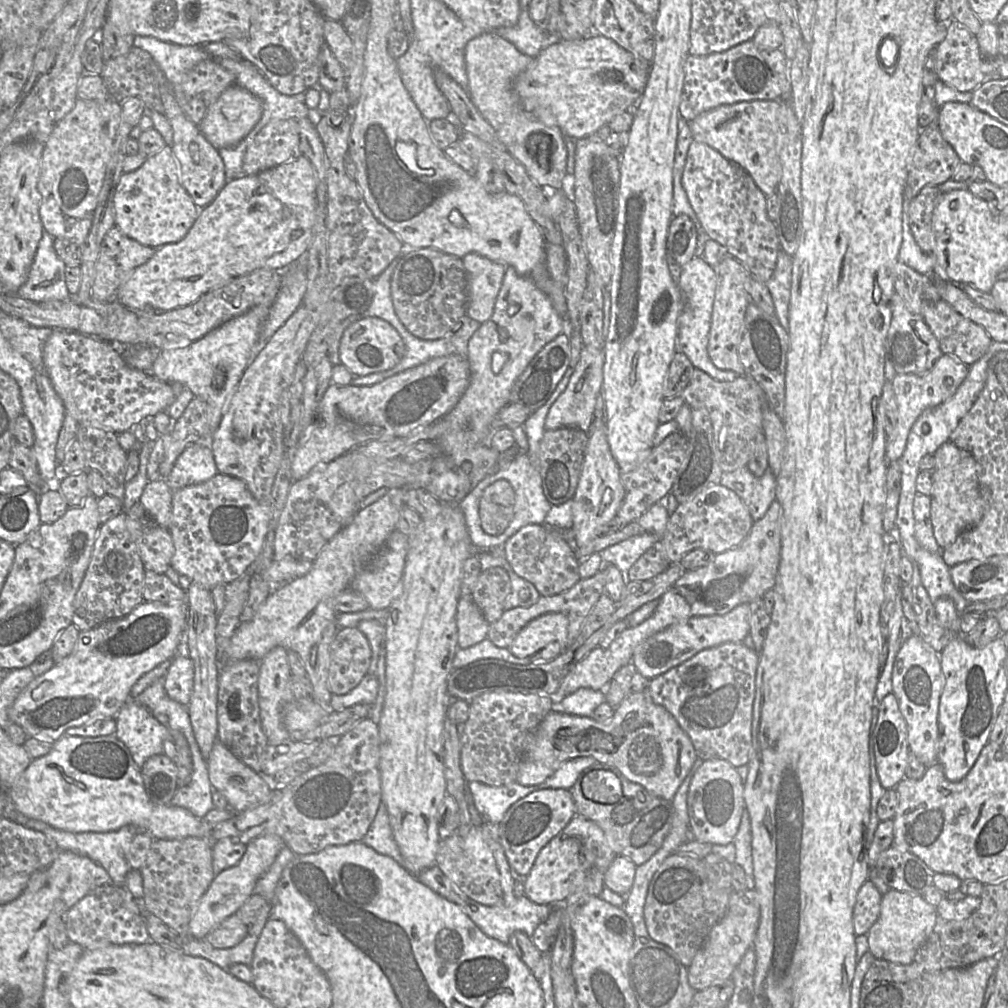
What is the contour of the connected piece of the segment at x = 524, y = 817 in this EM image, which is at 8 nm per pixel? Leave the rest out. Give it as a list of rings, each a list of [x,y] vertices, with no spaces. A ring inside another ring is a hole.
[[[540,789],[516,801],[499,823],[499,841],[510,867],[525,878],[540,850],[576,815],[570,790]]]

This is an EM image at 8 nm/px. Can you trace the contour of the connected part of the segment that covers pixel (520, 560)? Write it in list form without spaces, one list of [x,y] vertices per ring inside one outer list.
[[[543,524],[522,527],[502,545],[504,555],[514,573],[532,583],[541,596],[560,594],[581,580],[579,560],[567,539]]]

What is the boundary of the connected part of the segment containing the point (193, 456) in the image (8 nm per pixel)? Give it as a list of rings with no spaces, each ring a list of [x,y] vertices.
[[[191,445],[176,460],[170,474],[164,479],[172,491],[209,480],[218,474],[213,452],[209,445]]]

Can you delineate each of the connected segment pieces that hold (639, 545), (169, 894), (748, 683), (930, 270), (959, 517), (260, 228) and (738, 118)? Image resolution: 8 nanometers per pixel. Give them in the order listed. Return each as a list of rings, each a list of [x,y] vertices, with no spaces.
[[[643,533],[601,550],[604,563],[611,564],[625,574],[648,549],[659,542],[652,533]]]
[[[200,837],[153,839],[147,858],[139,869],[144,890],[142,908],[181,937],[190,937],[189,922],[215,877],[211,846],[209,839]]]
[[[727,642],[701,650],[680,665],[650,679],[646,691],[655,704],[663,706],[671,713],[689,736],[698,758],[702,760],[721,758],[734,767],[741,767],[748,764],[752,744],[753,703],[758,663],[759,653],[743,642]]]
[[[903,214],[903,242],[899,251],[899,261],[926,276],[935,274],[935,260],[925,254],[914,239],[906,218]]]
[[[948,441],[933,456],[931,522],[935,540],[944,549],[954,543],[961,533],[980,523],[984,514],[984,500],[979,491],[978,464],[969,452]]]
[[[299,156],[277,167],[262,171],[255,175],[240,175],[226,182],[215,199],[200,209],[198,217],[186,236],[175,243],[164,244],[155,249],[148,261],[136,267],[127,279],[118,287],[115,298],[124,306],[134,311],[168,311],[195,302],[203,294],[217,285],[237,276],[241,276],[257,269],[283,270],[294,263],[306,252],[312,241],[313,227],[317,219],[317,176],[312,163],[304,156]]]
[[[750,100],[724,104],[688,122],[694,140],[718,151],[742,167],[766,195],[773,196],[781,179],[780,133],[798,130],[791,104],[785,100]]]

